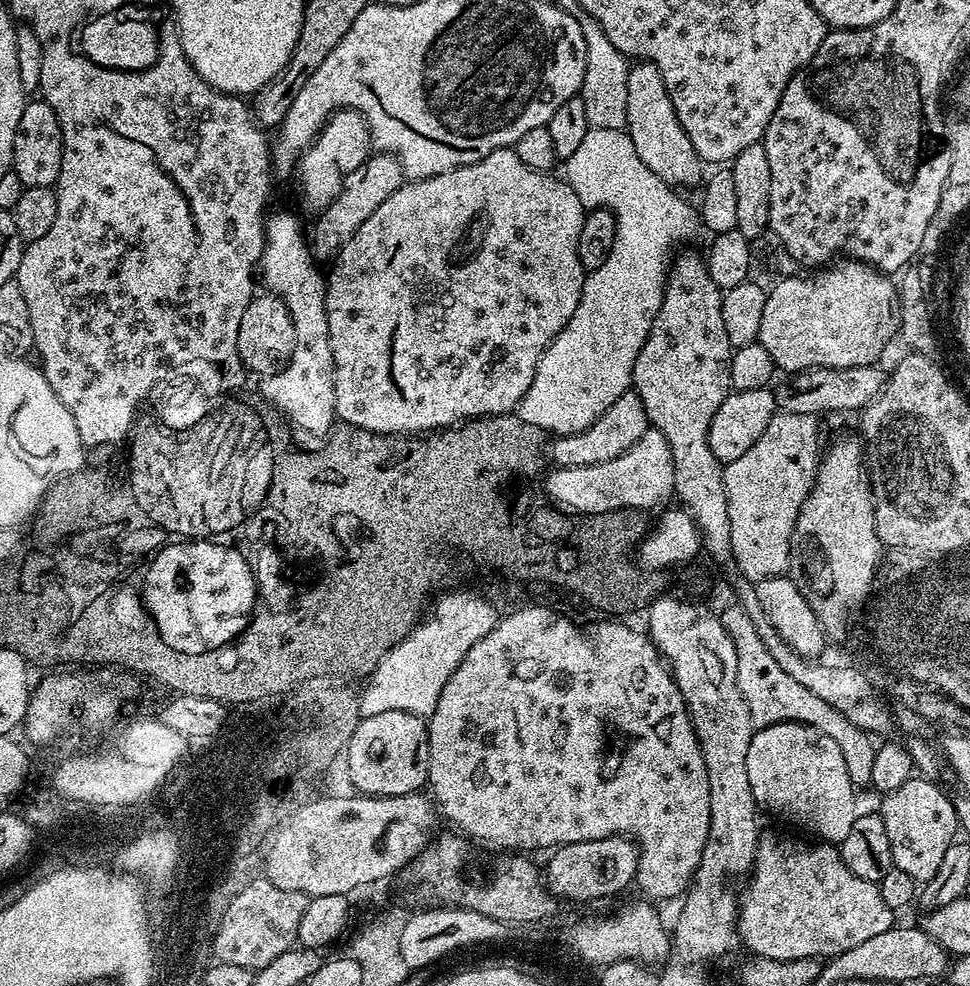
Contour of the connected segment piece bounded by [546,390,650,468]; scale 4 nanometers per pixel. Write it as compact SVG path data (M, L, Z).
M629 390L620 395L618 402L609 406L586 430L572 432L569 436L556 436L553 444L551 441L547 445L546 456L553 460L556 468L577 468L583 464L608 462L610 458L630 450L630 446L642 438L649 426L644 403L635 391Z

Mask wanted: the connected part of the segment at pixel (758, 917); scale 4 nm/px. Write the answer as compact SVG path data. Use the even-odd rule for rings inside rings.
M761 835L756 846L756 863L746 880L748 889L738 900L738 936L751 955L775 960L831 958L894 926L894 909L882 902L880 885L858 878L858 874L854 874L854 870L850 870L841 858L835 843L816 843L799 844L796 840Z

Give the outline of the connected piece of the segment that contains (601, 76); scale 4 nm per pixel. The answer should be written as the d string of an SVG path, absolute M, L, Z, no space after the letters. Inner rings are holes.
M589 12L575 13L582 38L586 38L586 74L580 87L579 96L586 106L589 127L594 129L623 131L626 127L626 82L628 81L629 57L622 55L618 46L606 38L606 30Z

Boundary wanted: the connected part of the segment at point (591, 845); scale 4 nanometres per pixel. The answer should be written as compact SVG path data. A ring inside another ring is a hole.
M607 836L586 842L561 844L551 853L548 865L542 868L542 879L548 891L568 900L600 900L616 896L636 879L640 850L635 840L627 836Z

